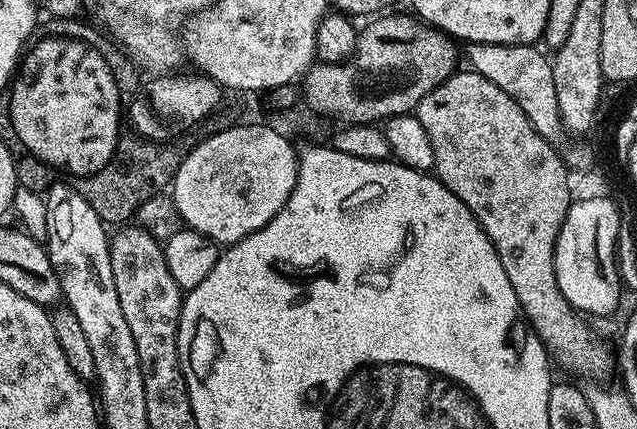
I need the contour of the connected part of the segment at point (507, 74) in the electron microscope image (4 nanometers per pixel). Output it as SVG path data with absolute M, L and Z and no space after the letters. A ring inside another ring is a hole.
M467 43L466 66L490 83L495 83L497 89L509 93L509 97L521 105L521 113L529 117L533 129L551 141L558 131L564 130L564 125L557 105L557 88L553 85L552 60L548 56L546 59L537 48L522 43Z

